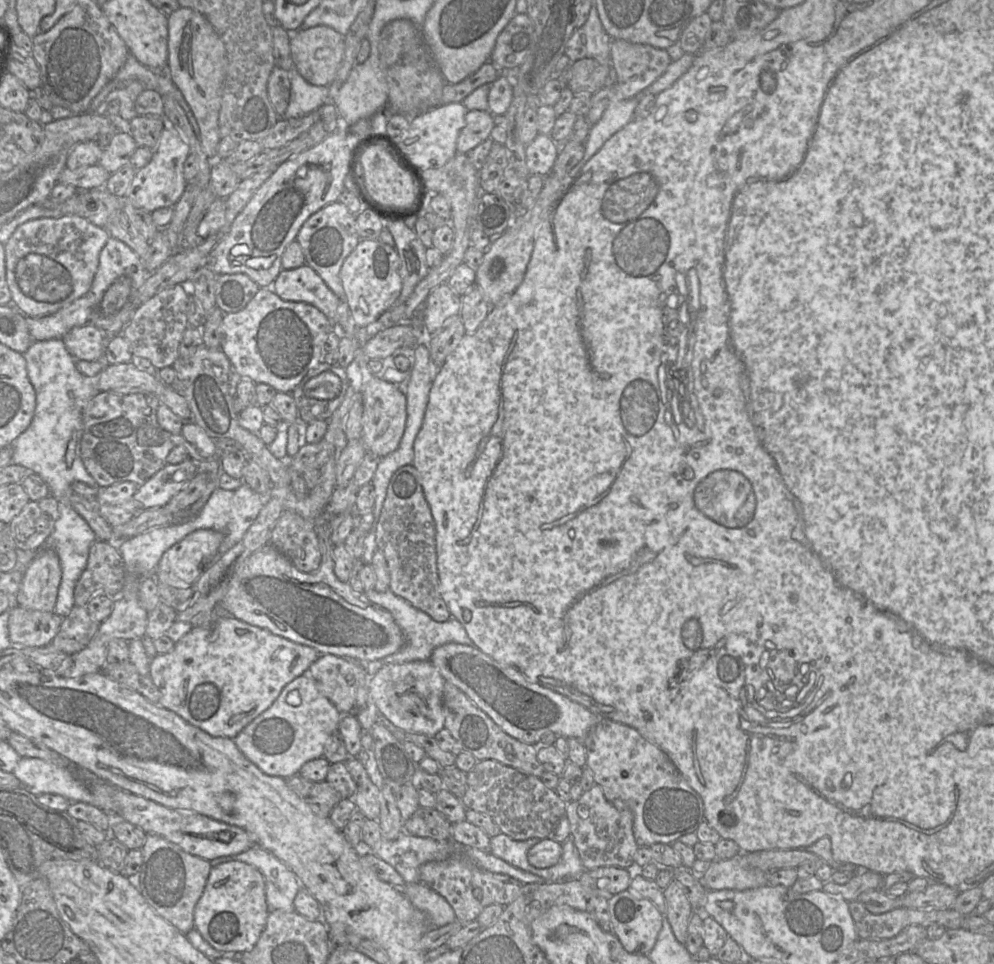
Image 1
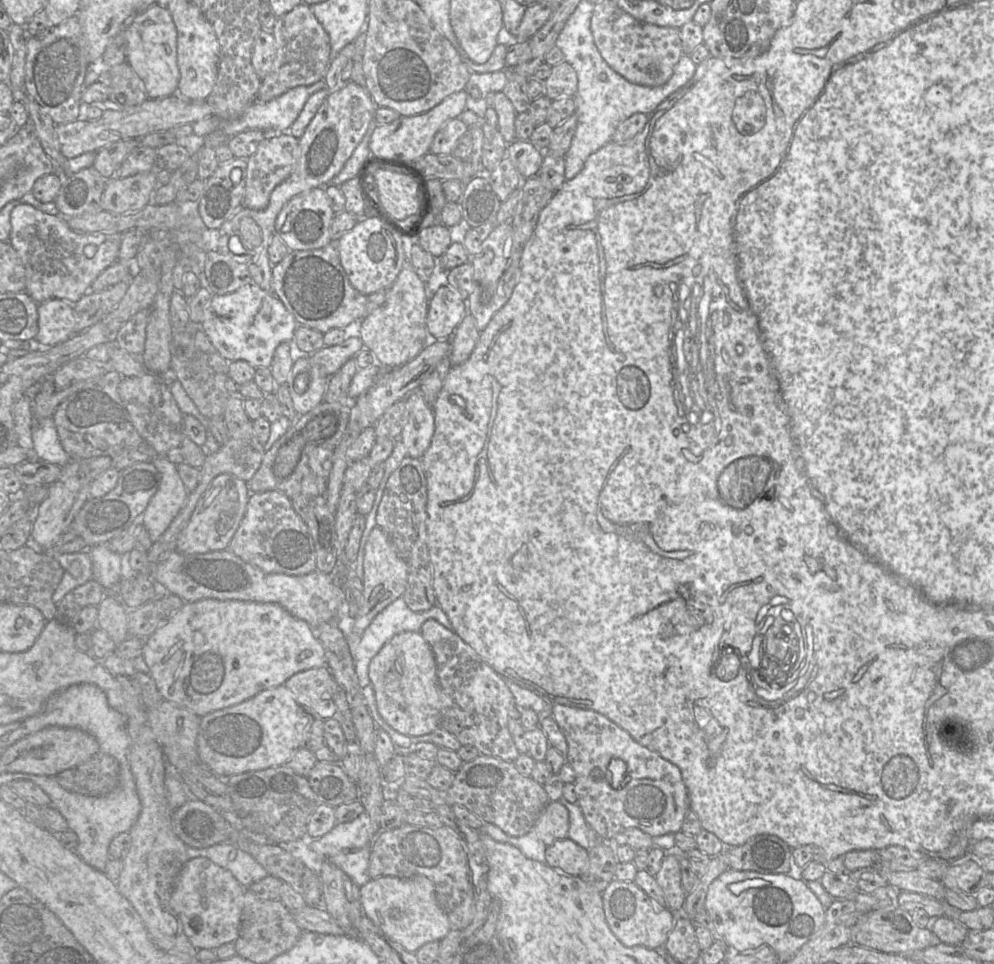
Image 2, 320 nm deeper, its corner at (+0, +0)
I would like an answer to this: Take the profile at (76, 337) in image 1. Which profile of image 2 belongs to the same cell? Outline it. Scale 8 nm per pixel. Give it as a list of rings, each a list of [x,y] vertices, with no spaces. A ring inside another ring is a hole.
[[[52,298],[37,306],[38,333],[36,340],[44,346],[54,346],[71,338],[75,333],[75,316],[72,304]]]

